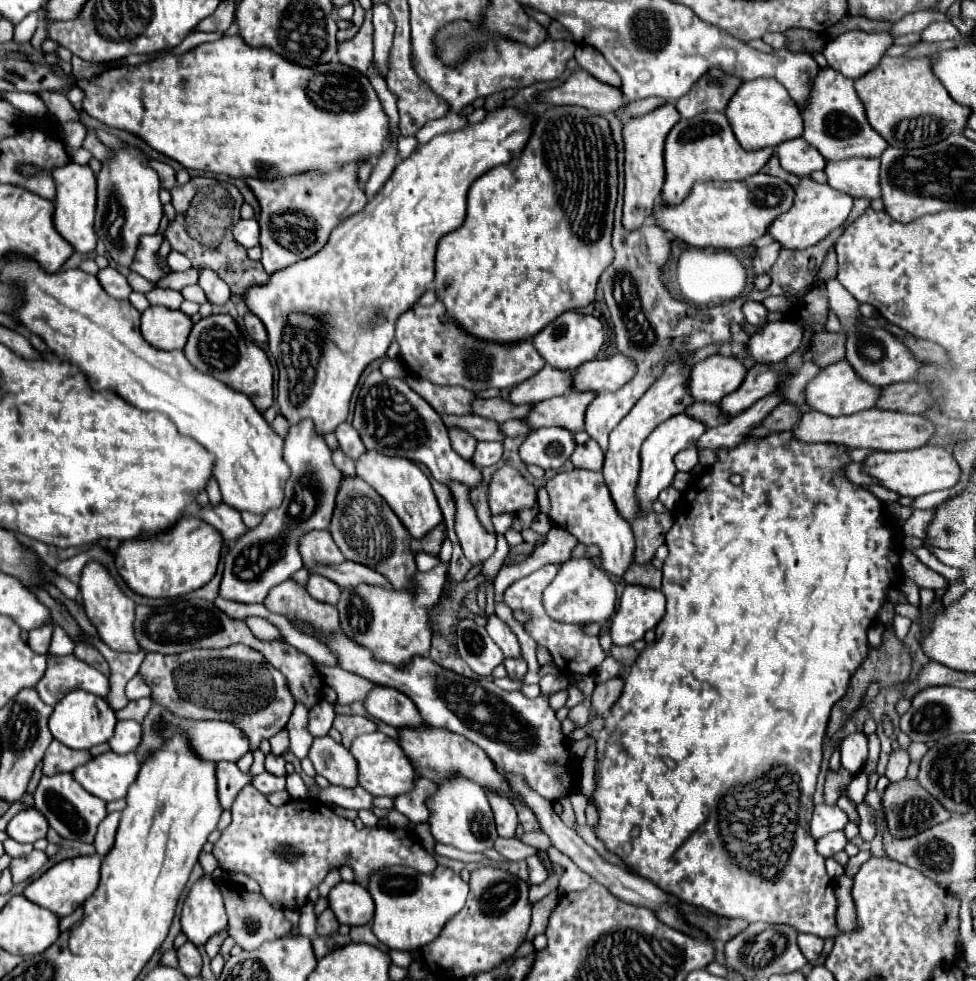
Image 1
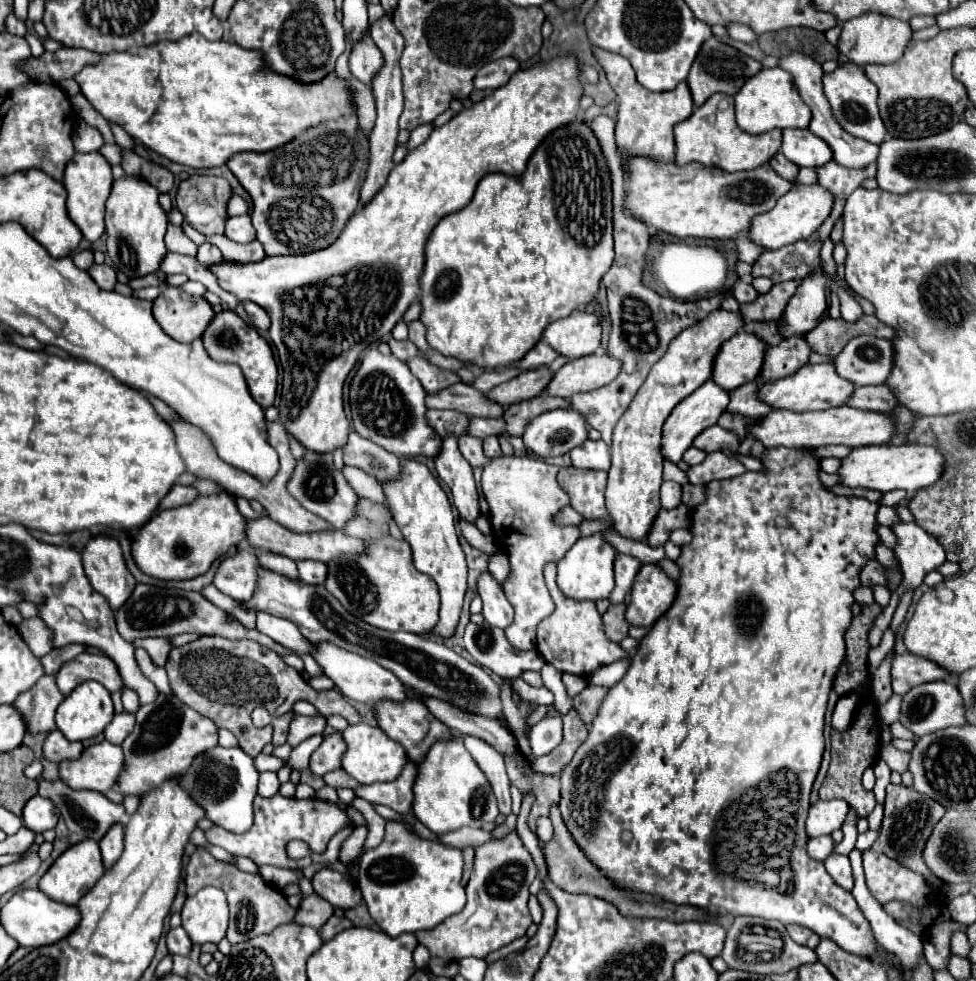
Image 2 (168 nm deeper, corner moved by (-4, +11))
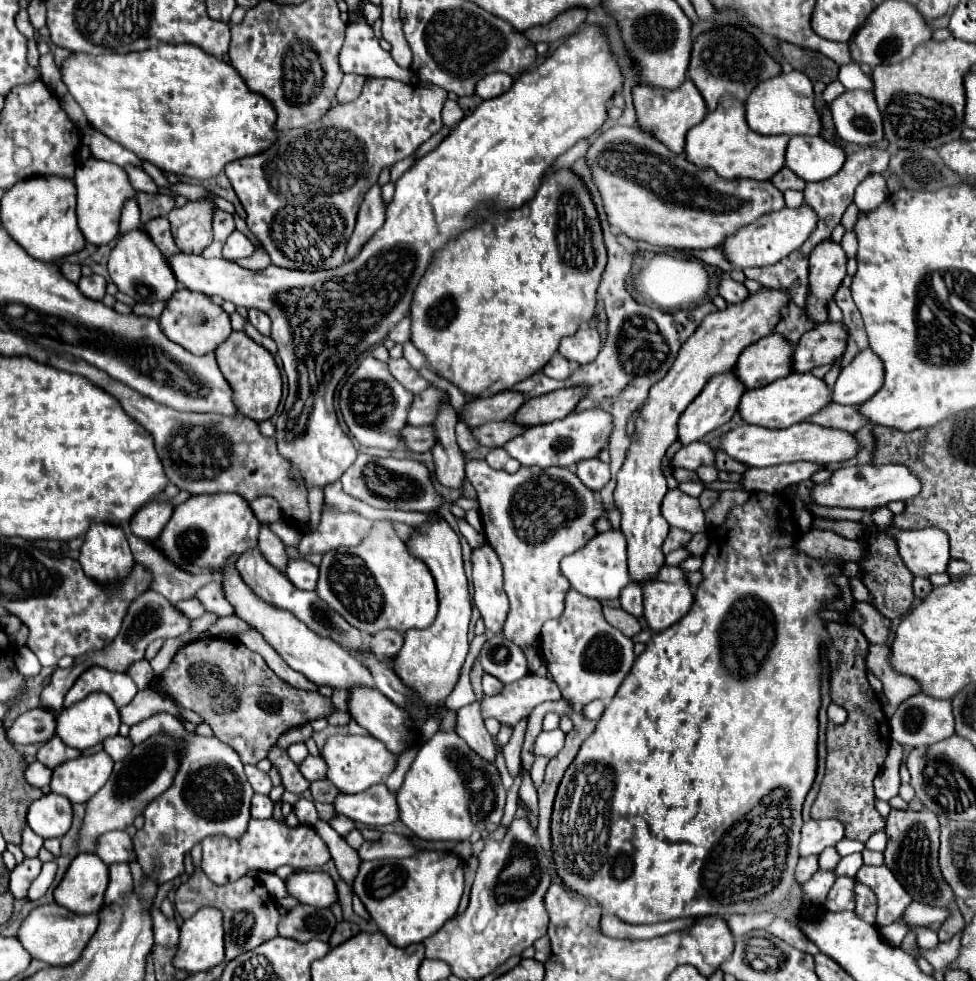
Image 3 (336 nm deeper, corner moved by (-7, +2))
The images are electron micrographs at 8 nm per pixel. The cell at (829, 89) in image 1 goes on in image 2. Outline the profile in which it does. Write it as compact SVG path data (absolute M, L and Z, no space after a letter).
M845 64L831 74L825 74L823 86L825 86L825 96L833 108L833 116L837 116L837 122L841 124L841 128L845 128L845 132L873 144L883 142L887 130L877 110L877 86L865 76L865 72L859 66Z

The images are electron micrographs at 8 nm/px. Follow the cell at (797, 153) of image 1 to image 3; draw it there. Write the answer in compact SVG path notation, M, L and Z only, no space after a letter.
M790 137L786 165L804 181L820 181L836 175L846 153L822 137Z

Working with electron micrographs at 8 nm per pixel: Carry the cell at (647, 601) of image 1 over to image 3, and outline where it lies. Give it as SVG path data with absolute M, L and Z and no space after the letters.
M662 567L654 579L648 579L644 583L644 619L650 631L658 633L672 627L688 613L688 609L692 607L692 601L694 601L694 595L690 591L684 571L680 567Z

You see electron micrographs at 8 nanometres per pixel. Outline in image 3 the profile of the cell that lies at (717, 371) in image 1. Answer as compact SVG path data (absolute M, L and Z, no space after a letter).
M768 335L740 353L734 373L746 389L764 387L792 373L792 347L784 337Z

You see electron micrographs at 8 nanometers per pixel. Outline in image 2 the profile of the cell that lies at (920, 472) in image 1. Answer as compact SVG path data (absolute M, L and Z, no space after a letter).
M903 444L903 446L861 446L853 448L847 458L841 460L841 468L837 470L841 486L847 488L869 488L877 492L891 492L891 490L905 490L909 494L931 486L941 476L941 468L945 460L941 454L935 452L933 446L917 446L917 444Z

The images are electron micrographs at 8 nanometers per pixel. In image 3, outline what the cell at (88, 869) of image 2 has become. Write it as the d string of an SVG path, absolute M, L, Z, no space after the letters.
M80 853L54 889L54 901L78 915L96 913L104 903L108 865L94 853Z

